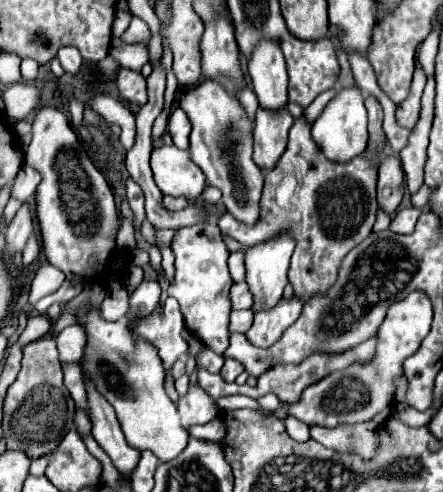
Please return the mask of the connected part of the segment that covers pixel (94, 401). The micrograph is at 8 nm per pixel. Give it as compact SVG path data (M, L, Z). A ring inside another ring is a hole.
M85 378L85 390L87 390L87 410L93 424L93 438L97 444L109 454L117 470L125 476L131 476L141 460L141 452L131 448L125 442L125 436L121 432L119 420L113 412L113 406L97 392L93 380Z

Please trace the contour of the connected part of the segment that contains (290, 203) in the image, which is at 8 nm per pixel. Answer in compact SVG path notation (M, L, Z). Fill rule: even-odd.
M305 118L295 120L289 132L289 144L277 166L265 174L265 186L261 194L261 220L257 224L237 224L229 212L219 220L223 234L235 238L239 244L253 246L279 232L289 232L295 238L296 246L288 271L289 282L299 298L307 300L317 292L325 292L337 278L337 270L345 254L365 240L373 228L377 200L375 200L377 168L371 166L361 156L341 164L321 160L315 140L311 138L311 128ZM285 176L293 176L293 196L285 200L285 206L277 206L277 188Z

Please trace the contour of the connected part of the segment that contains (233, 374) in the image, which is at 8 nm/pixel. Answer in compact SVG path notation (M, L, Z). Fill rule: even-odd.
M227 358L227 360L225 360L225 366L223 366L223 370L221 370L221 376L223 376L227 382L233 382L241 372L243 372L241 362Z

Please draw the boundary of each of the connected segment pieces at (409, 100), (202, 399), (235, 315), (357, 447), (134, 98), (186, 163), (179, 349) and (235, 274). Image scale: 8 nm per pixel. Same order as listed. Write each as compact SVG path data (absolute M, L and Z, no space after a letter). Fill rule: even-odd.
M417 66L415 74L413 74L411 88L409 88L409 96L401 104L397 104L397 112L395 112L397 124L405 124L405 128L409 128L409 130L417 124L419 112L421 112L421 94L423 94L423 88L425 88L425 74Z
M197 384L189 386L189 392L179 400L179 420L183 428L191 424L205 424L219 414L215 400Z
M233 310L229 332L247 332L253 324L253 310Z
M377 422L341 424L337 428L311 426L311 438L335 452L353 452L363 460L371 460L377 454Z
M121 68L117 72L115 86L117 86L119 98L123 98L125 102L135 102L139 106L143 106L147 102L147 84L139 72Z
M177 146L153 148L151 170L157 188L167 196L187 196L193 202L205 188L205 174L191 162L189 152Z
M175 298L165 300L163 314L153 312L151 316L139 320L135 328L135 332L143 340L149 340L149 344L157 348L165 372L169 372L171 364L187 350L187 342L181 336L183 330L185 330L185 322Z
M241 250L229 254L229 271L234 283L245 279L245 266L243 266L243 252Z

